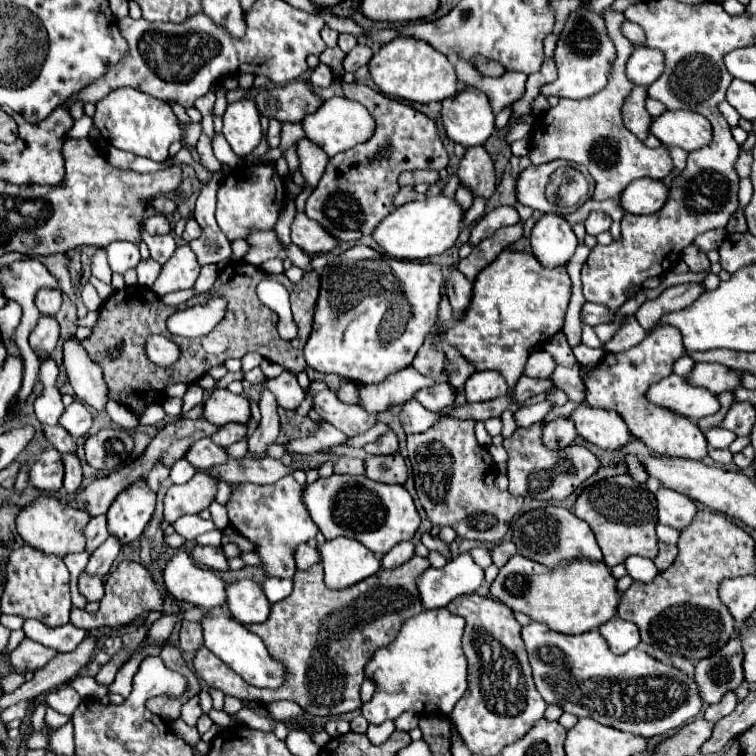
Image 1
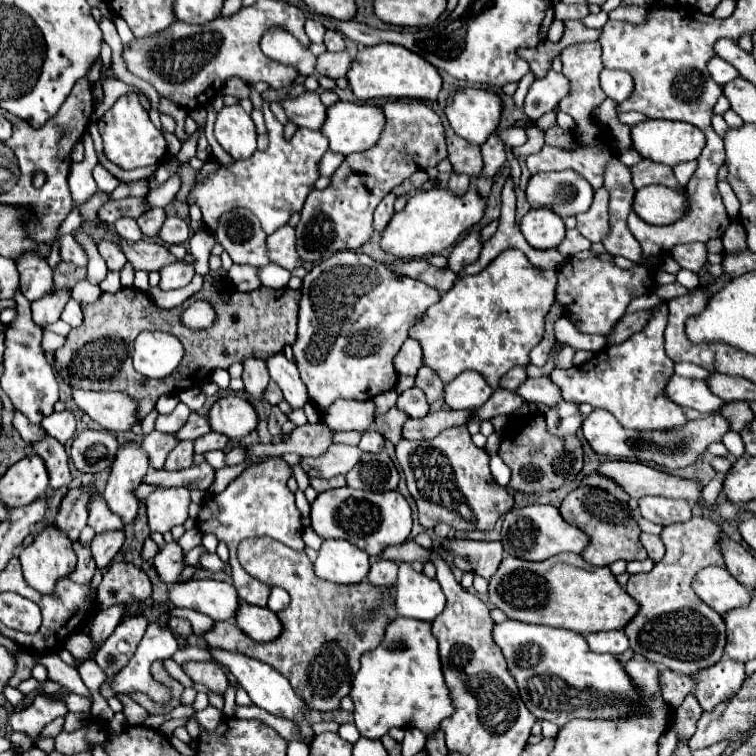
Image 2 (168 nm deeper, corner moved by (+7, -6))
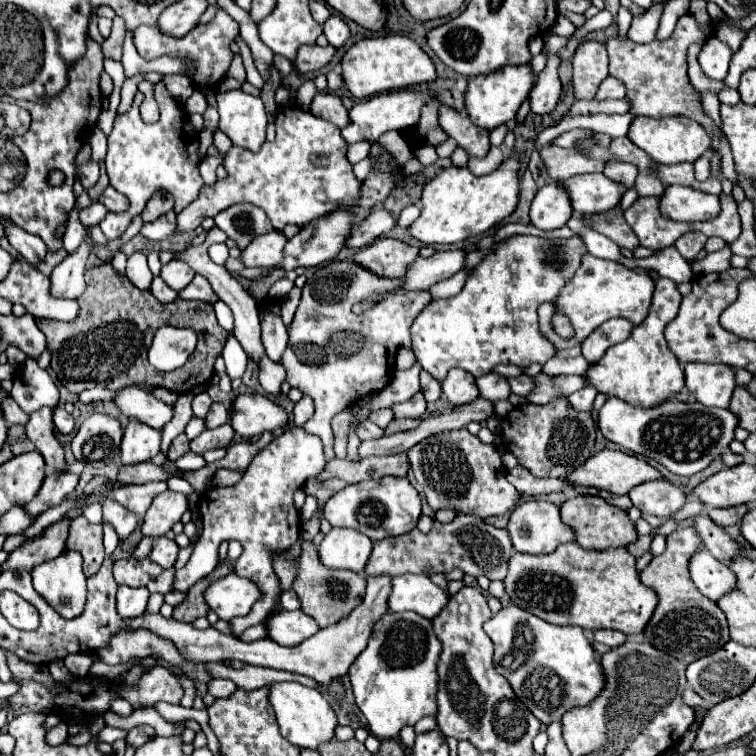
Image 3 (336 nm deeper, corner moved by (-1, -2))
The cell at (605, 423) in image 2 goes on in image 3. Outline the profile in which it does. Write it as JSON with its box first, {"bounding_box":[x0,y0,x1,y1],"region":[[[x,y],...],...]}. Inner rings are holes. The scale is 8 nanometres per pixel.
{"bounding_box":[598,397,738,475],"region":[[[612,397],[598,413],[598,429],[608,441],[646,459],[654,459],[676,475],[694,475],[708,467],[712,459],[720,457],[734,439],[736,425],[738,419],[728,409],[708,409],[696,401],[666,401],[654,409],[642,409]]]}

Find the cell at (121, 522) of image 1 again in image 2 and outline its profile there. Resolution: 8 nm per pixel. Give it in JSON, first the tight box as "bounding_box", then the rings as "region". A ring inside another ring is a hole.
{"bounding_box":[102,441,150,525],"region":[[[136,441],[124,443],[112,463],[110,477],[102,495],[108,501],[108,507],[118,513],[126,525],[136,517],[138,499],[134,497],[134,489],[142,483],[148,467],[150,459],[142,451],[142,445]]]}

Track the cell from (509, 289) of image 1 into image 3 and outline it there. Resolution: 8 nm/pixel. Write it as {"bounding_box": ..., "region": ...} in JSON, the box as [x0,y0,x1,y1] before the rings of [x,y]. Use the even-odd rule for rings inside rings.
{"bounding_box":[412,235,586,381],"region":[[[516,235],[502,243],[492,255],[488,255],[480,265],[474,267],[470,277],[466,279],[464,289],[448,299],[436,299],[432,305],[420,311],[414,319],[412,331],[412,351],[416,353],[420,365],[432,373],[438,381],[444,381],[450,367],[460,367],[474,377],[490,373],[496,365],[520,365],[528,367],[532,363],[546,363],[556,355],[556,345],[548,341],[538,329],[536,309],[540,303],[554,301],[564,283],[572,277],[574,269],[580,265],[580,257],[586,253],[584,243],[578,237],[572,239],[544,239],[530,235]],[[550,257],[562,257],[562,265],[554,267]]]}

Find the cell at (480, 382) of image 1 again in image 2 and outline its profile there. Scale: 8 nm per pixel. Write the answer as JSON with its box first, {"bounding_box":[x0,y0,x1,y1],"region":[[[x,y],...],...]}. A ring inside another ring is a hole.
{"bounding_box":[444,371,492,409],"region":[[[464,371],[444,387],[444,401],[450,409],[478,409],[492,395],[492,387],[480,373]]]}

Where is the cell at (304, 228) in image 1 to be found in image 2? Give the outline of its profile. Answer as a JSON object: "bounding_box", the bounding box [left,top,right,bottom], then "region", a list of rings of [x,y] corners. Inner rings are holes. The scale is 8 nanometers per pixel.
{"bounding_box":[266,225,300,271],"region":[[[290,225],[280,227],[276,233],[266,237],[266,255],[270,263],[280,265],[288,271],[300,265],[300,259],[296,257],[296,231]]]}

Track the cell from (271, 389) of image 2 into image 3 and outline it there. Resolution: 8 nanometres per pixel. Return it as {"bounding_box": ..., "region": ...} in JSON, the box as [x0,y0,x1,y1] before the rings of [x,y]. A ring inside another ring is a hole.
{"bounding_box":[258,357,286,395],"region":[[[264,357],[258,365],[258,381],[260,385],[272,393],[272,395],[280,395],[280,387],[282,383],[286,381],[286,373],[284,373],[284,367],[280,363],[274,363],[270,361],[268,357]]]}

